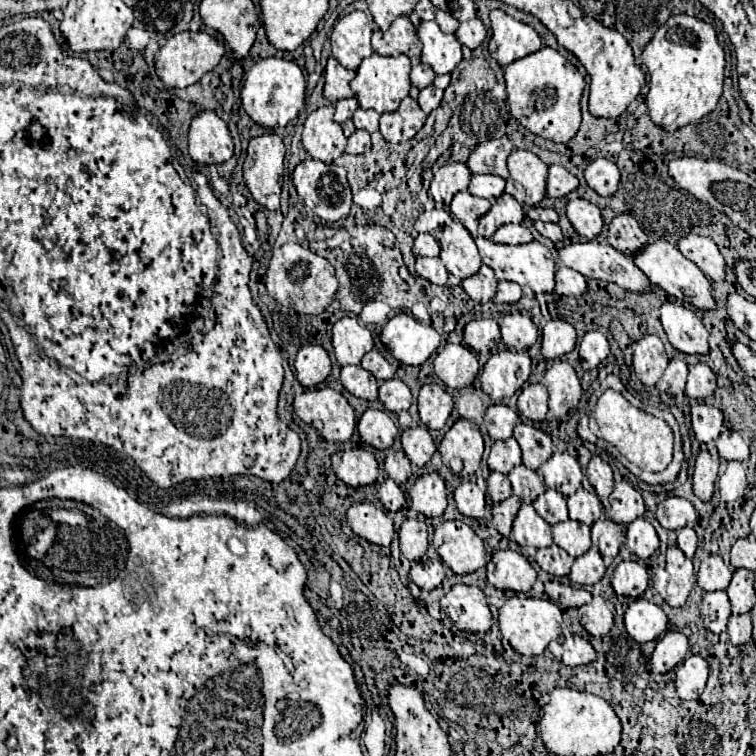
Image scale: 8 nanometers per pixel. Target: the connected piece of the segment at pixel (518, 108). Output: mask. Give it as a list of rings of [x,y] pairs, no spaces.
[[[543,46],[541,50],[519,58],[505,66],[507,104],[513,114],[533,134],[539,134],[553,142],[571,140],[581,124],[581,96],[585,90],[585,78],[581,72],[557,50]]]

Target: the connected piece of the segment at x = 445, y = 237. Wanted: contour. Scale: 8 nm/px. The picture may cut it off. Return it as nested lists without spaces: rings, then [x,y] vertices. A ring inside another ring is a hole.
[[[443,208],[423,210],[429,234],[441,244],[441,262],[455,278],[463,280],[481,268],[481,258],[469,230]],[[429,218],[429,220],[425,220]]]

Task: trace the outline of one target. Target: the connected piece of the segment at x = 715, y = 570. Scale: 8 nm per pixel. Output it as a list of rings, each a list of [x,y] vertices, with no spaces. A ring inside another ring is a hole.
[[[707,554],[701,560],[699,566],[699,574],[697,574],[697,584],[707,590],[725,590],[731,582],[731,568],[723,562],[723,558],[719,554]]]

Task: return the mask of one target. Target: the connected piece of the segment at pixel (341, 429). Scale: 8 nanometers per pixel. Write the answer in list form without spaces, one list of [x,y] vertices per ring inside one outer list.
[[[333,388],[305,390],[305,392],[301,392],[301,394],[295,396],[293,408],[295,408],[295,414],[303,422],[311,424],[319,432],[319,436],[323,436],[327,442],[347,442],[353,436],[353,430],[357,426],[351,404],[347,402],[347,398],[341,392],[337,392]]]

